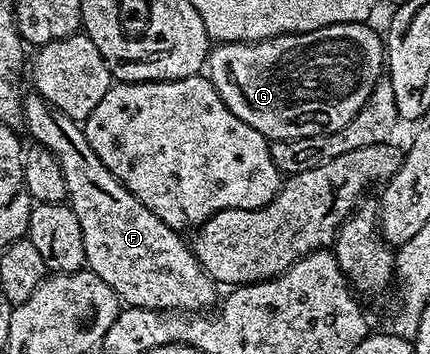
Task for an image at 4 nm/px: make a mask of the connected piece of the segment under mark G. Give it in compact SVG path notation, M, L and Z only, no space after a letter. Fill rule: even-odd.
M350 21L349 23L337 23L329 27L321 27L317 31L309 31L308 33L286 33L280 37L270 37L264 41L224 41L216 44L208 56L206 68L209 70L209 79L221 95L225 107L229 107L229 111L233 111L233 115L237 115L237 119L241 119L245 123L249 123L249 127L261 131L261 135L266 137L268 142L292 141L298 137L329 135L333 131L341 131L341 127L345 127L345 123L349 123L349 119L353 119L353 115L357 115L357 111L361 111L361 107L365 107L373 87L377 87L379 78L384 76L385 41L380 34L378 37L369 26L370 24L361 21Z

